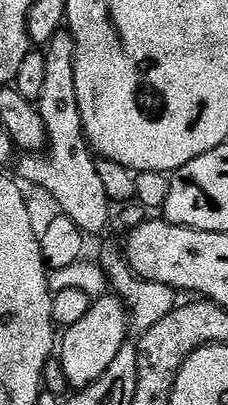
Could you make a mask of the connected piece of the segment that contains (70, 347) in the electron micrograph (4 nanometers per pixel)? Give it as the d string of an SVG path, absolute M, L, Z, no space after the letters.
M106 293L94 298L90 303L93 304L66 329L65 336L62 339L60 336L59 339L61 371L73 389L89 387L95 381L99 381L99 377L103 377L103 373L107 373L111 361L115 361L119 349L123 349L131 331L130 314L125 310L124 303L117 298L116 294Z

